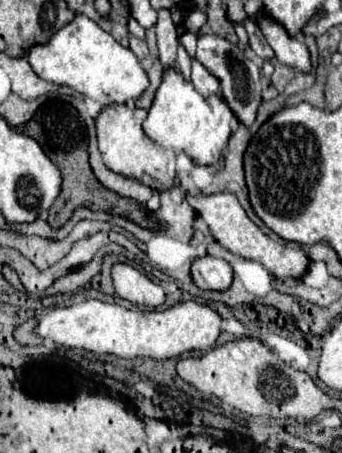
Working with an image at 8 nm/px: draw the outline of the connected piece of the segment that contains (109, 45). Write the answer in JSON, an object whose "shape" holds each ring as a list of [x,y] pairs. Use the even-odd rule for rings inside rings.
{"shape":[[[76,16],[68,26],[58,30],[48,44],[32,46],[26,60],[42,80],[70,86],[76,92],[102,102],[104,106],[138,100],[150,84],[148,74],[140,66],[134,52],[118,44],[108,32],[86,16]]]}

